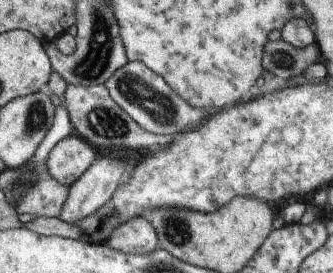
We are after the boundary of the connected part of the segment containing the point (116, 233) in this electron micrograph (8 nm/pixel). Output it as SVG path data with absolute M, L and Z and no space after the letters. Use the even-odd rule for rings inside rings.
M141 216L115 225L105 245L125 254L147 254L158 247L154 228Z

